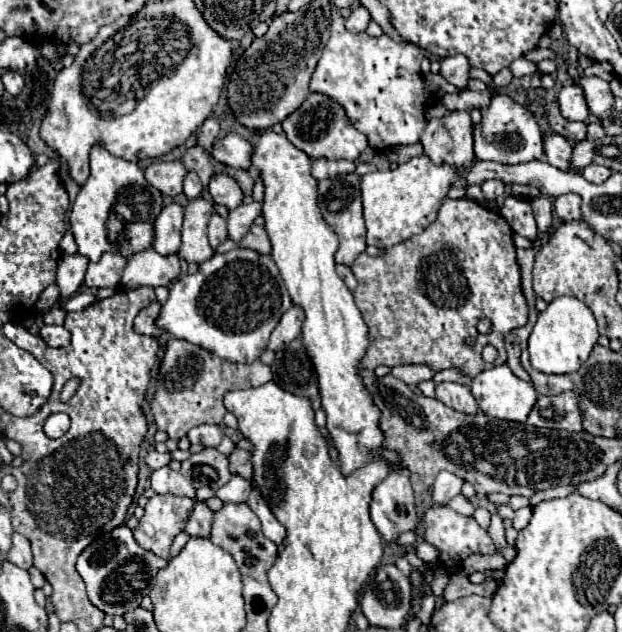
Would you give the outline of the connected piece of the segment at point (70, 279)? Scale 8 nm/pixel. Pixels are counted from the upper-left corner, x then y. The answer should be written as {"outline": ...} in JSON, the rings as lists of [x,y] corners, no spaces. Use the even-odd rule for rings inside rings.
{"outline":[[[66,254],[60,258],[58,270],[56,270],[56,284],[60,288],[60,298],[66,300],[78,292],[78,288],[82,286],[86,268],[88,268],[88,260],[84,256]]]}

